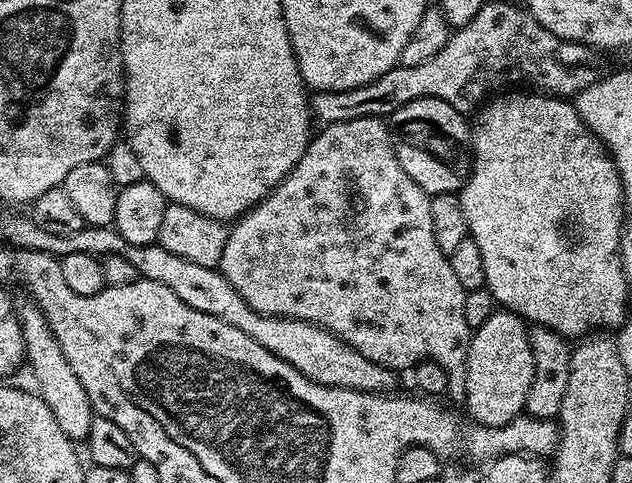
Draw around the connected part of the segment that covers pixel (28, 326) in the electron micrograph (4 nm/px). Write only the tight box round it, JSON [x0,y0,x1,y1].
[17,300,97,443]

